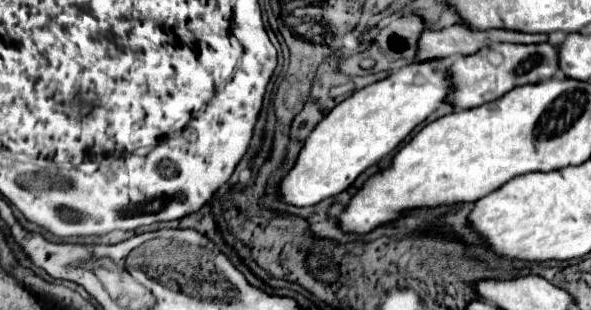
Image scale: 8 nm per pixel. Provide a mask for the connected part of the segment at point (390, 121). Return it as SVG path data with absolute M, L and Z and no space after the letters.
M440 61L412 63L384 81L354 91L312 129L294 167L278 185L280 201L310 207L346 191L364 169L392 153L418 123L436 111L448 93L450 87Z

